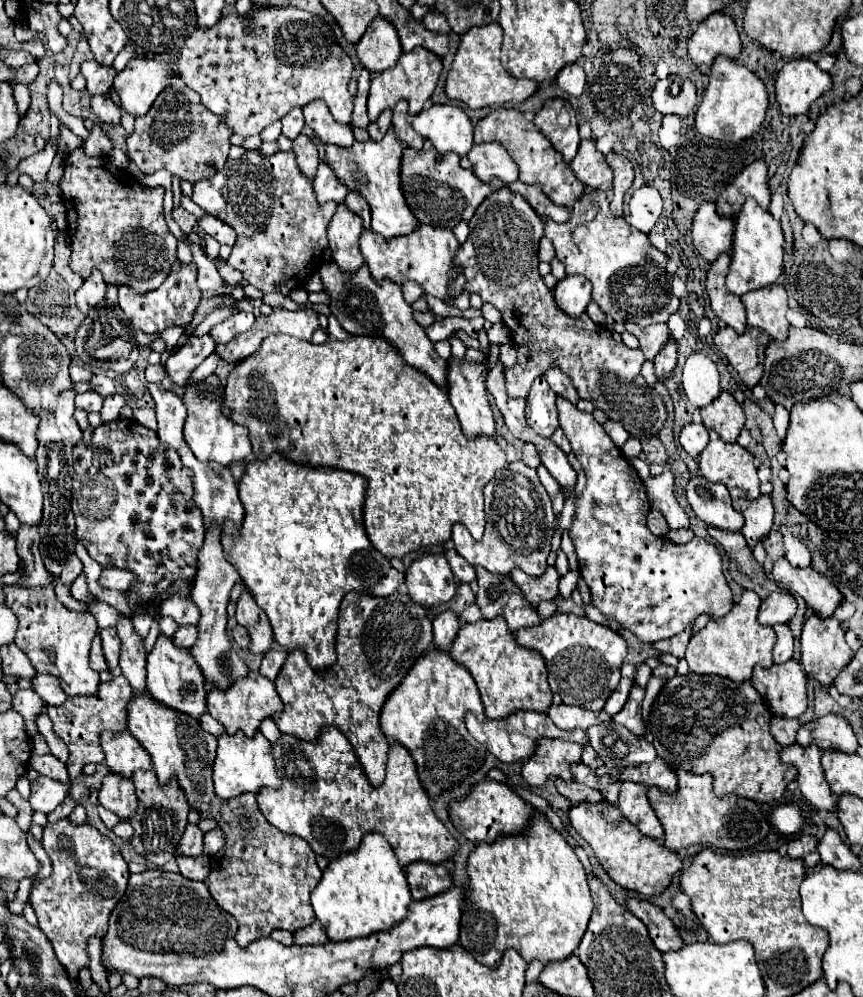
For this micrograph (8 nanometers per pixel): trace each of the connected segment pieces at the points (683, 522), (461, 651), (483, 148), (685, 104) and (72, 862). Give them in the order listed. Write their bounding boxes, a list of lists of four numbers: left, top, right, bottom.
[[644,466,688,530],[450,616,552,718],[466,142,518,184],[652,74,696,116],[30,818,128,978]]

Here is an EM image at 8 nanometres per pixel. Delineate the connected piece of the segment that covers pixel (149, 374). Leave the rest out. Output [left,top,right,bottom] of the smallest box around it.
[144,364,166,384]

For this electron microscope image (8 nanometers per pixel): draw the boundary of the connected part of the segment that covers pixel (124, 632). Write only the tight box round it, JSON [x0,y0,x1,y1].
[118,614,146,694]

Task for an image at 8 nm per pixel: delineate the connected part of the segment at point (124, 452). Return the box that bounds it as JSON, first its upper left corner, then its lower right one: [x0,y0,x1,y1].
[72,418,204,604]

